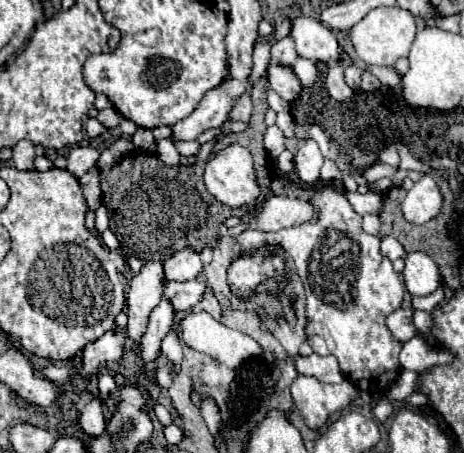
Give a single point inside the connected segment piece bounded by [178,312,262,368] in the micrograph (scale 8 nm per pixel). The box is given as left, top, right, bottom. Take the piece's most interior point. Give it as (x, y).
(199, 330)

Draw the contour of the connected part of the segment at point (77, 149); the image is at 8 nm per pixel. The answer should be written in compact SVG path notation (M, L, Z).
M72 146L70 154L68 154L68 166L66 170L70 174L74 174L76 178L82 178L90 168L94 168L98 164L98 158L100 158L100 152L94 150L92 146Z

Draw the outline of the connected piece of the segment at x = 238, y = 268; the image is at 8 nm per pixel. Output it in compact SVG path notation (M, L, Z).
M264 246L258 248L252 256L244 256L240 260L234 260L228 270L228 282L234 294L242 298L250 298L256 284L260 284L264 278L280 278L284 268L286 256L280 248Z

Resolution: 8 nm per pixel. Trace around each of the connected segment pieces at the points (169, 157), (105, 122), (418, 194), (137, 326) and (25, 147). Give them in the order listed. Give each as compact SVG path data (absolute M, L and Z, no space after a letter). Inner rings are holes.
M160 138L160 152L162 152L162 160L166 162L166 164L178 164L178 160L180 160L180 154L178 154L178 150L174 148L174 144L172 144L172 140L168 140L168 138Z
M106 108L98 112L98 120L104 128L116 128L120 124L120 114L114 108Z
M422 176L406 194L402 202L404 218L412 224L426 224L432 220L442 206L440 186L432 176Z
M146 262L144 268L130 282L130 290L126 294L126 308L128 308L126 332L134 344L138 344L140 338L146 334L148 316L162 298L162 292L164 292L162 264Z
M20 140L14 148L12 148L12 160L14 160L14 166L18 170L30 170L32 168L32 162L34 162L34 144L30 140Z

